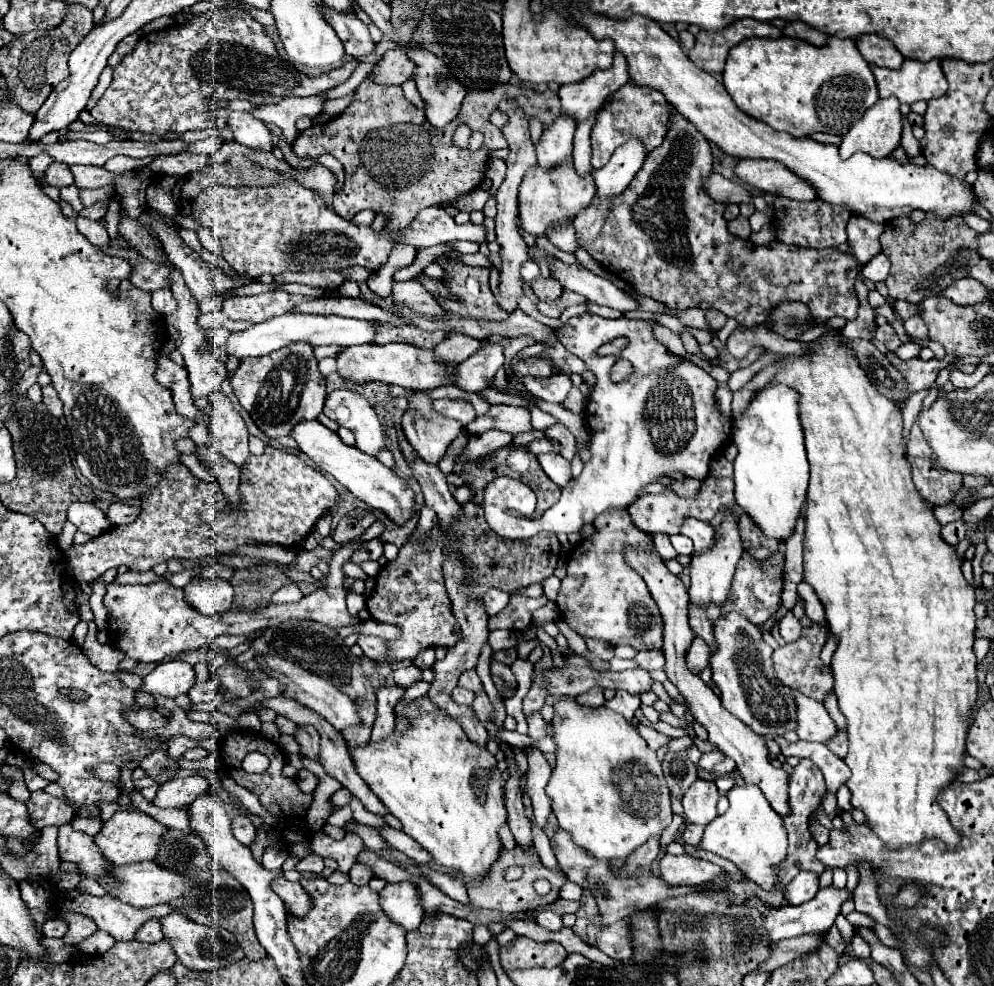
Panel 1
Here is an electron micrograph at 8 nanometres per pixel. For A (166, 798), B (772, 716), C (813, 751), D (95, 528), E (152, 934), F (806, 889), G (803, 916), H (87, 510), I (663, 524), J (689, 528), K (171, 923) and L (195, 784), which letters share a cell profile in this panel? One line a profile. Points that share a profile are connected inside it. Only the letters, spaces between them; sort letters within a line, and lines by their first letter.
A L
B
C
D H
E
F
G
I
J
K

